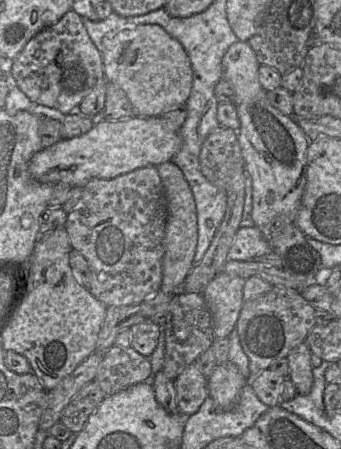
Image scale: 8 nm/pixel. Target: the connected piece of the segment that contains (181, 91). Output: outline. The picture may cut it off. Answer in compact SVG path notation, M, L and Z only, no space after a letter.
M160 25L109 32L102 42L105 78L125 92L138 116L159 117L184 107L193 83L191 62L182 44Z

